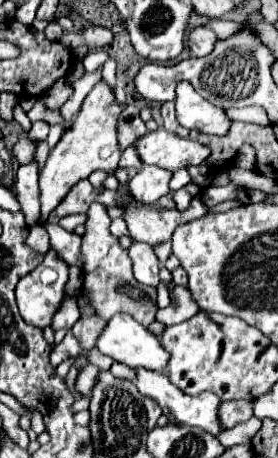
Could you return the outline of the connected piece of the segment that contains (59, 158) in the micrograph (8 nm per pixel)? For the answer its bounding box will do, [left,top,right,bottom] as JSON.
[39,82,121,220]

